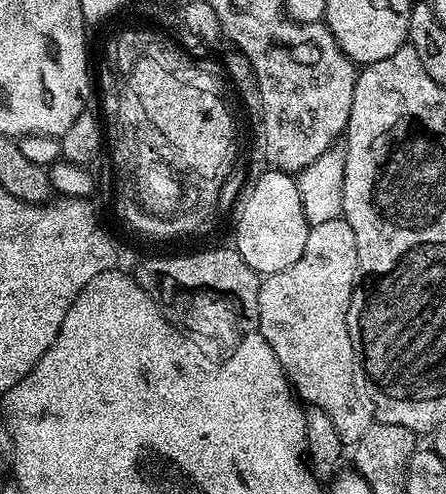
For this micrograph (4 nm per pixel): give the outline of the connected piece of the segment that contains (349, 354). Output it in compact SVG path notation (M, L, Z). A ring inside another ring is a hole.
M339 216L311 226L302 259L298 259L298 263L290 263L286 271L267 274L261 280L258 291L258 332L264 336L266 343L270 343L274 355L278 355L278 363L287 371L288 381L297 398L305 406L326 411L326 415L330 415L330 423L334 423L334 431L338 431L348 447L355 446L356 441L366 435L366 427L374 424L368 398L368 380L356 357L346 323L350 299L361 277L354 231L350 231L350 223Z

